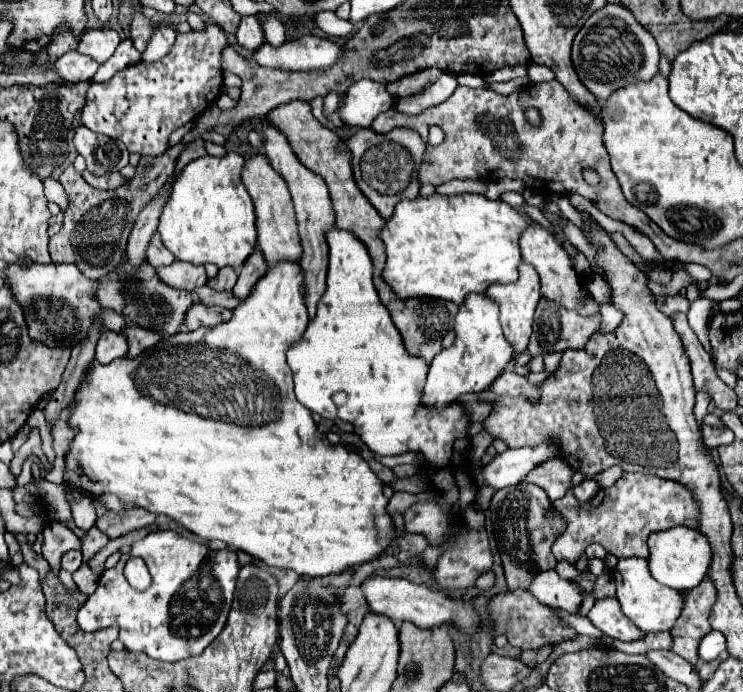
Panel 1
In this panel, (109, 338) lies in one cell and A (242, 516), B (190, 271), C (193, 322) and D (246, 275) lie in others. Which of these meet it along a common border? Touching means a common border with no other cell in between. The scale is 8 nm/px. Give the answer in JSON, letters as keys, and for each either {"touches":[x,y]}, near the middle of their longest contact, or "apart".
{"A":{"touches":[109,362]},"B":"apart","C":"apart","D":"apart"}

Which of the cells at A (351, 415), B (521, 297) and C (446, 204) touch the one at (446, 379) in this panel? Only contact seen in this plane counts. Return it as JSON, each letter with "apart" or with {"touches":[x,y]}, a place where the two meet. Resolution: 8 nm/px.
{"A":{"touches":[423,392]},"B":{"touches":[500,322]},"C":{"touches":[468,293]}}

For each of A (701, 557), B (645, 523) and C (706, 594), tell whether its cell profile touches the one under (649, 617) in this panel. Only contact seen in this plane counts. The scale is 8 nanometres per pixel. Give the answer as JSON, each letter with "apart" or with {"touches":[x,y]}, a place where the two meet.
{"A":{"touches":[658,581]},"B":{"touches":[633,556]},"C":{"touches":[681,612]}}

